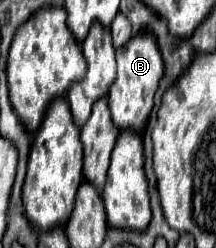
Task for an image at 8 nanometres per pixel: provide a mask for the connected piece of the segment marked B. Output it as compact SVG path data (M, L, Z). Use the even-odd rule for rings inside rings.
M136 35L118 51L116 61L118 61L118 77L112 83L110 93L108 93L112 121L118 129L130 129L130 131L142 133L148 123L148 117L152 113L152 107L154 107L156 89L164 75L162 55L158 53L158 45L156 45L154 37Z

